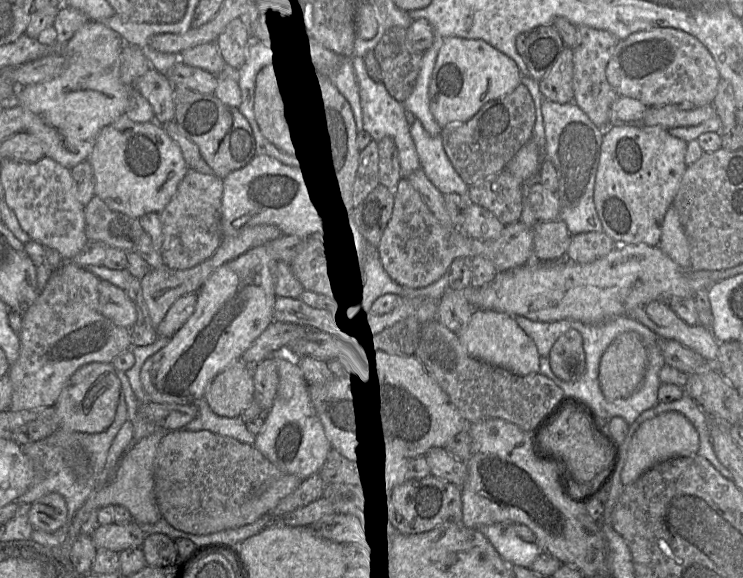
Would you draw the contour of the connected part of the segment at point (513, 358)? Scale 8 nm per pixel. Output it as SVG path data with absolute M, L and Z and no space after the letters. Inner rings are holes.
M474 309L468 325L458 334L465 351L472 357L499 366L518 375L539 372L539 359L534 341L516 323L514 316L492 310Z

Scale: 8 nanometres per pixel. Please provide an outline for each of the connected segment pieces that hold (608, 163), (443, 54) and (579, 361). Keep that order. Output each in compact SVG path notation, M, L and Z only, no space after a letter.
M610 125L604 130L593 196L595 209L601 221L603 232L613 239L617 245L645 244L650 247L656 247L660 242L661 228L665 214L673 205L681 179L687 169L687 165L685 163L687 142L671 136L667 129L649 129L642 125Z
M447 38L439 50L430 78L430 111L441 128L464 123L487 102L511 93L522 77L511 58L484 40Z
M576 330L562 334L553 344L548 355L552 372L561 380L575 382L585 372L583 338Z

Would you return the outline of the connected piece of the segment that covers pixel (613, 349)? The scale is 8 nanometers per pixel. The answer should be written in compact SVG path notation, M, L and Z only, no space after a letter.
M625 332L615 338L600 360L599 384L608 401L631 396L641 385L648 366L647 349L639 334Z

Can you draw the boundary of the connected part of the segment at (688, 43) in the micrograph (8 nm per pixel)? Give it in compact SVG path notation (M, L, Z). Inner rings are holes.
M657 28L629 35L616 46L606 78L619 97L639 100L646 107L712 104L720 72L707 48L692 35L674 28Z

